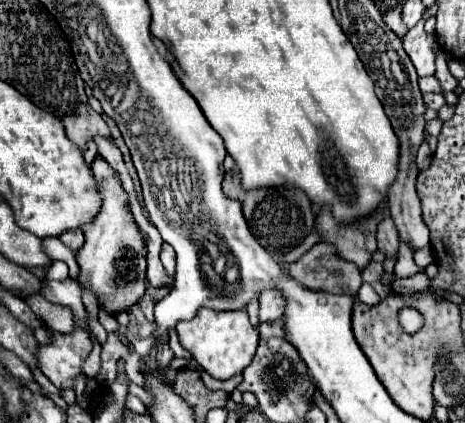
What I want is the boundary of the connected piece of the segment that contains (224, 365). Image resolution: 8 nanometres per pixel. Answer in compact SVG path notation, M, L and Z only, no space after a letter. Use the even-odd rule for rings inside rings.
M199 309L197 315L191 321L179 323L177 335L181 345L193 355L193 359L205 369L211 377L219 381L227 381L239 373L251 363L259 335L257 329L251 327L247 311L211 311L211 309Z

